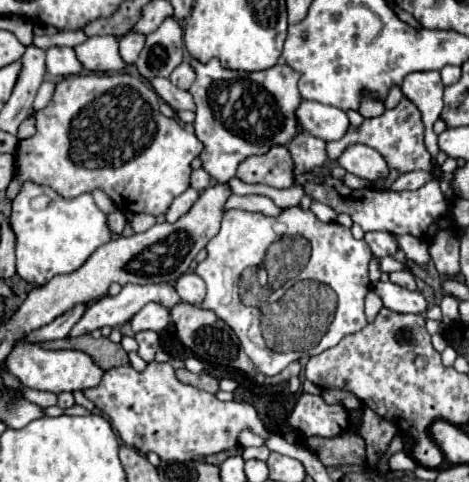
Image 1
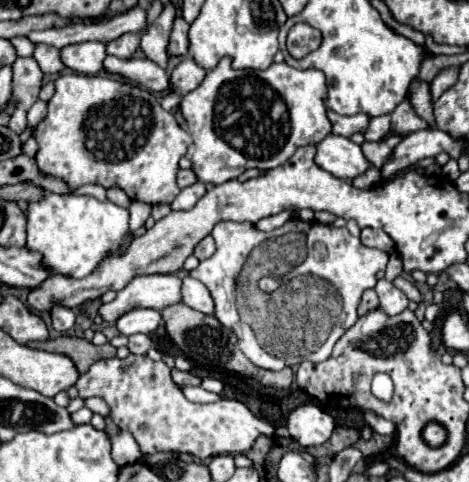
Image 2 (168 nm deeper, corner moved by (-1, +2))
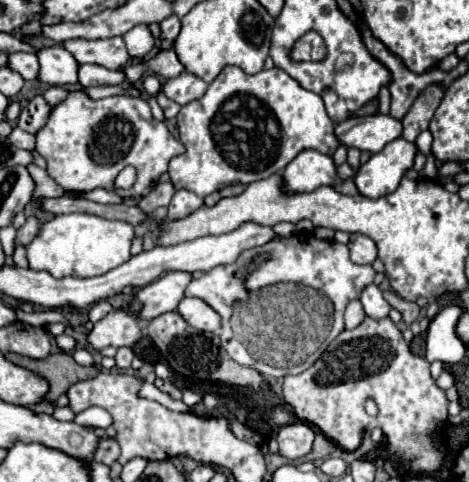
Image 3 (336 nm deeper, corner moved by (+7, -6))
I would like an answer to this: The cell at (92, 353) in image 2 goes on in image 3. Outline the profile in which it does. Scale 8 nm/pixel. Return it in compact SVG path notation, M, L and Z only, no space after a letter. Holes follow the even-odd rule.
M64 352L50 354L48 360L24 360L24 356L6 354L6 360L48 380L50 390L44 396L44 400L48 400L48 402L56 402L58 396L64 394L72 384L76 384L80 380L90 380L92 376L98 374L98 370L94 366L84 368L84 366L76 364L70 354L64 354Z

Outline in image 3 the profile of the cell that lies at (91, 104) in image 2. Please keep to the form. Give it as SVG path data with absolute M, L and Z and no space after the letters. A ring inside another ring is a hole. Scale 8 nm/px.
M72 90L64 102L52 108L48 124L36 134L36 152L48 162L48 174L66 192L90 192L94 188L112 190L122 198L144 196L152 182L168 170L168 162L184 152L164 122L158 122L144 98L112 96L90 100L80 90ZM132 164L138 170L136 184L130 190L118 190L114 180L118 172Z

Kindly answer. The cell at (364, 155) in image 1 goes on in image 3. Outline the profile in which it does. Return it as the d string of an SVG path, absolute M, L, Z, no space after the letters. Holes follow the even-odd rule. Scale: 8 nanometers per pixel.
M304 150L300 152L288 168L282 172L282 192L286 196L298 192L312 192L320 186L330 186L338 180L336 166L330 156L320 152Z

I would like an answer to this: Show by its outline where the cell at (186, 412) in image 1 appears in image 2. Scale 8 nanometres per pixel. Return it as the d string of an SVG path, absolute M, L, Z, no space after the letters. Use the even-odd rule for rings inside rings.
M130 354L128 358L120 360L120 358L110 358L110 360L100 360L96 362L86 374L80 376L80 380L76 382L76 388L80 392L80 398L90 398L90 396L100 396L106 400L106 404L110 406L110 418L112 422L124 430L130 432L134 436L134 440L138 442L142 454L150 454L150 452L188 452L194 454L198 458L210 458L210 456L218 456L218 454L244 454L252 448L254 440L258 436L274 436L274 426L258 416L252 414L252 410L240 402L240 400L230 400L230 398L222 398L214 404L198 404L198 402L190 402L182 388L172 380L170 376L170 368L164 362L154 362L148 356L136 356Z

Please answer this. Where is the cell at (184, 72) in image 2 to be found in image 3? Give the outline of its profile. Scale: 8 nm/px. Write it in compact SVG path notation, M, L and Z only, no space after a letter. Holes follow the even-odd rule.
M182 72L178 78L166 80L166 84L162 88L162 92L170 100L178 102L180 106L184 106L192 100L198 100L200 96L204 96L206 90L208 90L208 84L190 72Z

